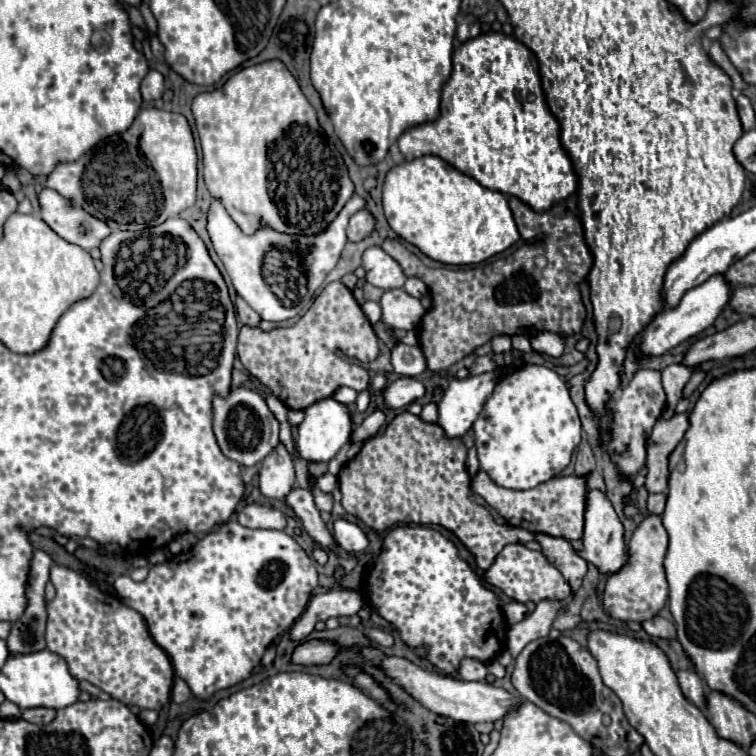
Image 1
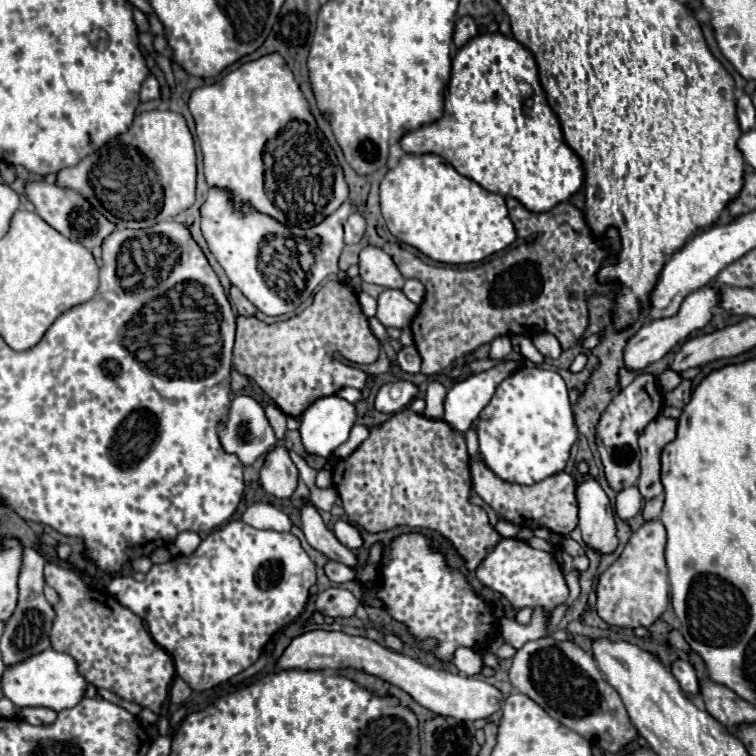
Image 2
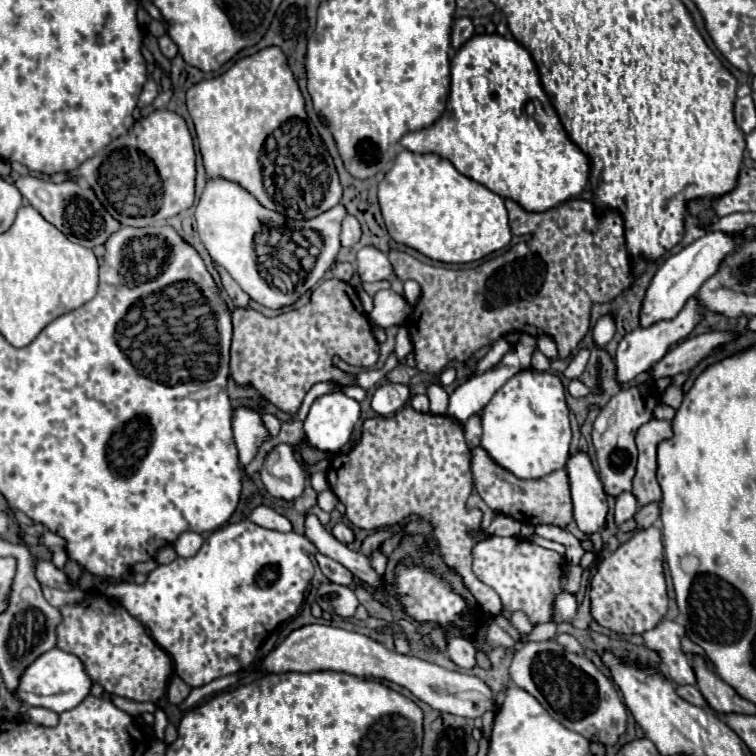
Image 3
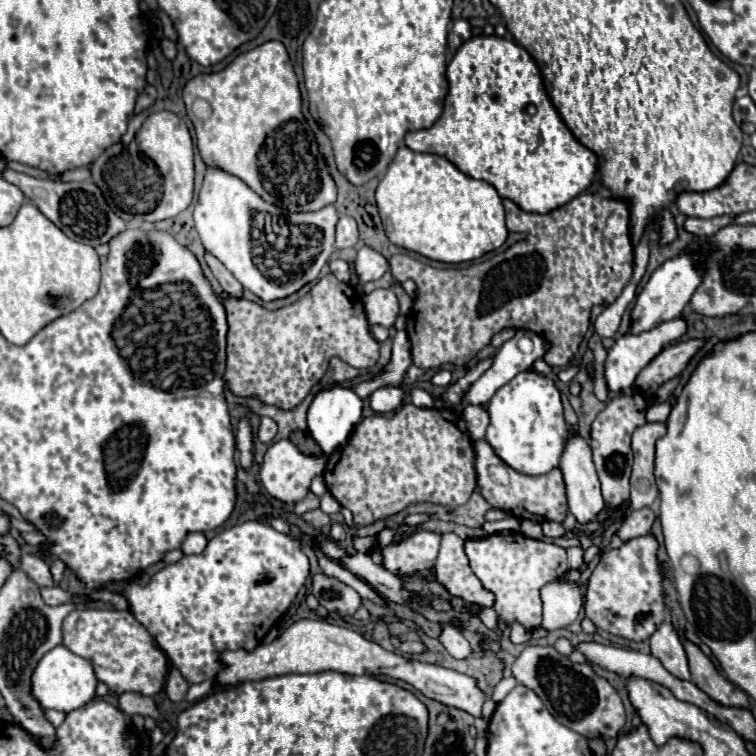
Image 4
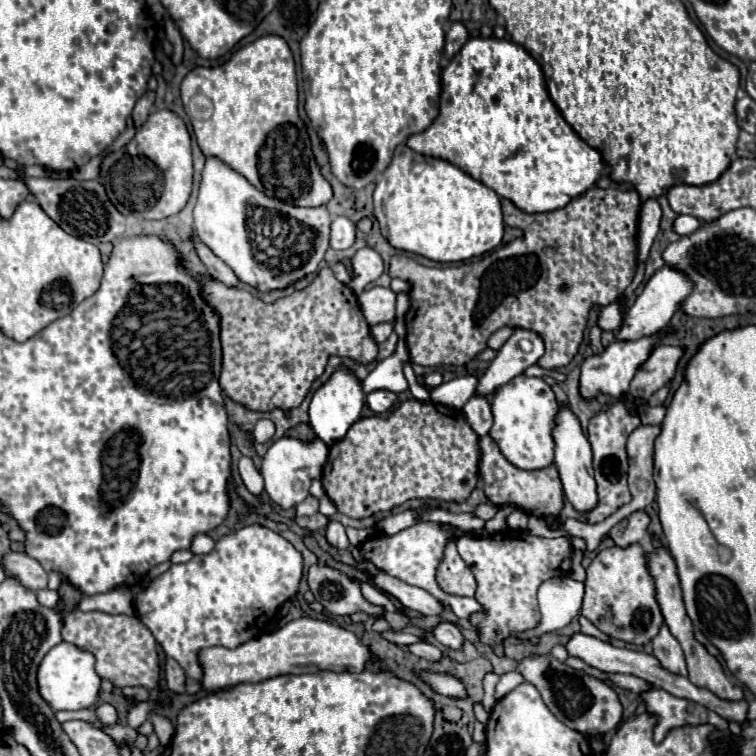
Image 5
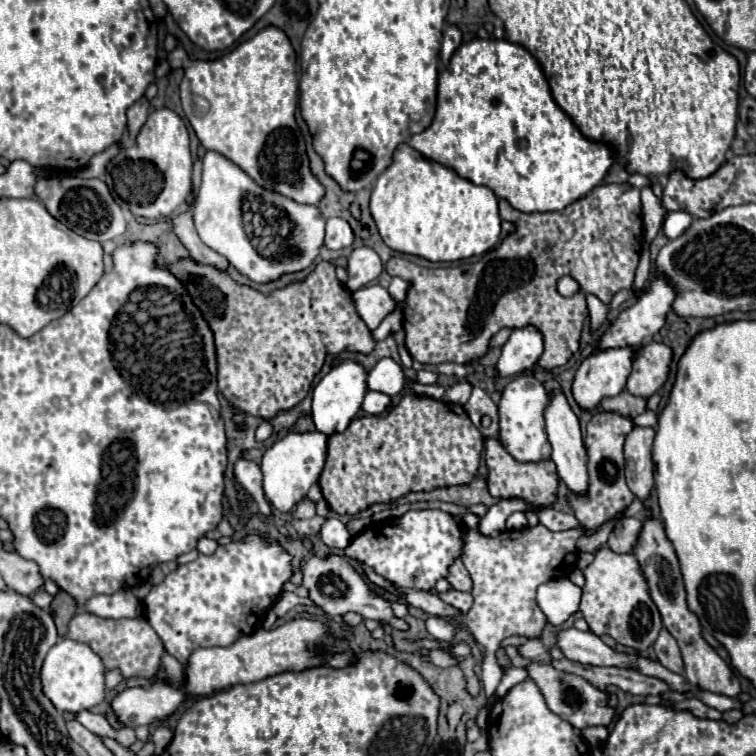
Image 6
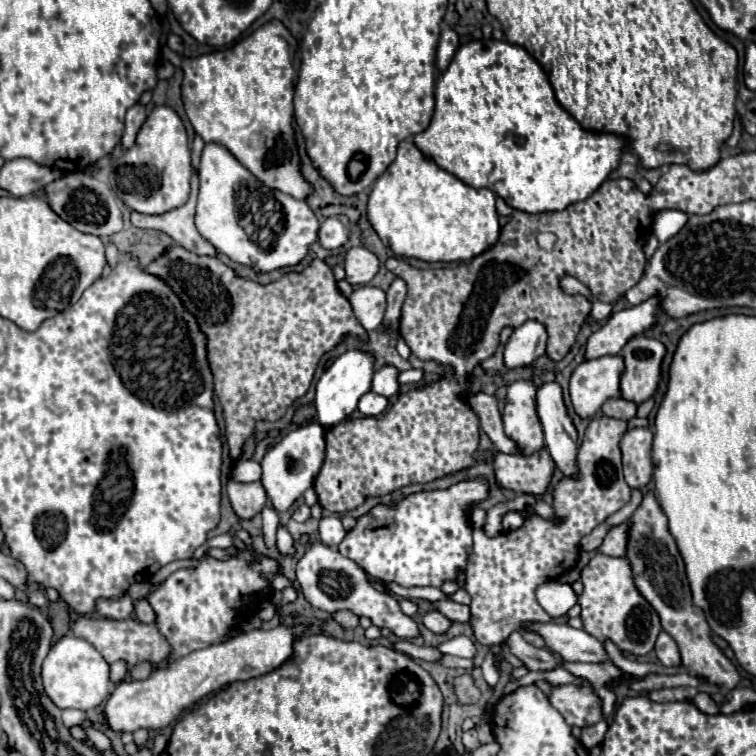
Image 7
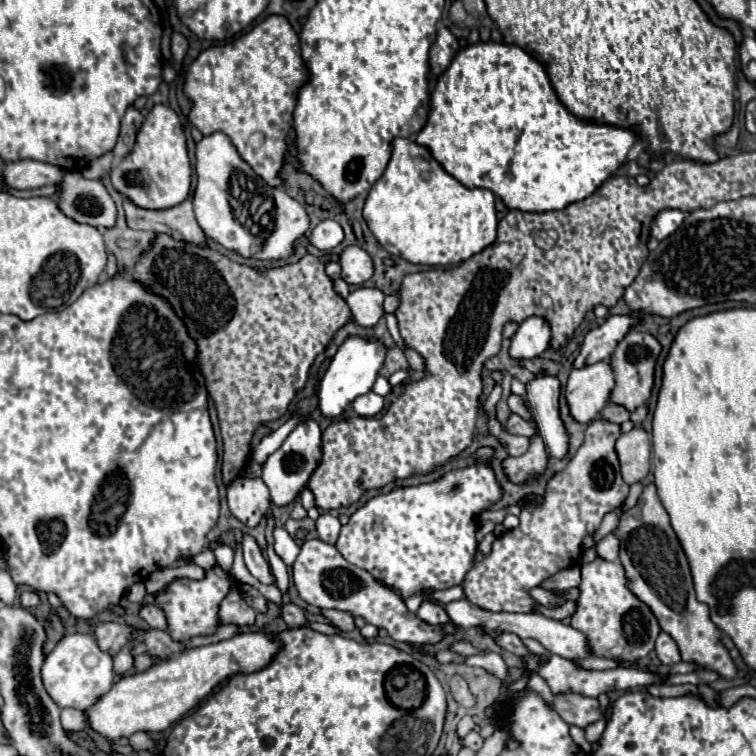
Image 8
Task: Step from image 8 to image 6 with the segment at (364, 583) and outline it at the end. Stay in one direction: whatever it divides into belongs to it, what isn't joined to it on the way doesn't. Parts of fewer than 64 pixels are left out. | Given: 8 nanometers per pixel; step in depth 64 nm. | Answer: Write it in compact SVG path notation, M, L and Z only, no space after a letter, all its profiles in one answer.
M312 554L306 560L304 568L302 568L302 584L308 588L308 598L330 616L336 616L336 614L342 616L346 612L356 612L362 618L372 618L380 624L390 624L396 630L408 630L410 628L402 618L394 616L390 600L376 594L366 584L362 574L344 556L338 556L338 554Z

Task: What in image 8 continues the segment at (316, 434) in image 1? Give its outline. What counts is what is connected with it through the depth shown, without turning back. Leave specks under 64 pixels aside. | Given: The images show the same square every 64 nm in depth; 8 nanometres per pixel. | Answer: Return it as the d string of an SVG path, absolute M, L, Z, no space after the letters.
M348 336L338 352L334 354L322 382L320 382L320 410L326 418L338 418L358 396L368 394L380 374L380 368L384 364L388 348L374 336L362 338L362 336Z

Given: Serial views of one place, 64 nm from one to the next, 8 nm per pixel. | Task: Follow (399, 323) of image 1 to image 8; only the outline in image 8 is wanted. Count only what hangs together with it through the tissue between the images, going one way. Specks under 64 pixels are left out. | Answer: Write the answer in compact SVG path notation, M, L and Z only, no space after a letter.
M366 286L356 288L346 298L352 318L366 328L372 328L380 320L380 316L384 316L382 302L384 302L384 294L378 288L366 288Z

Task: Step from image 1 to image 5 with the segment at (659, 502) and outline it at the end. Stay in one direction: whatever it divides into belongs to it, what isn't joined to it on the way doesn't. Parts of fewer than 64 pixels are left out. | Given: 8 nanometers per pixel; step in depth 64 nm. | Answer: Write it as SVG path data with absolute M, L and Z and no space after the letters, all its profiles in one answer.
M634 512L610 530L610 538L614 540L616 546L626 548L630 544L640 542L648 534L648 524L650 518L646 512Z

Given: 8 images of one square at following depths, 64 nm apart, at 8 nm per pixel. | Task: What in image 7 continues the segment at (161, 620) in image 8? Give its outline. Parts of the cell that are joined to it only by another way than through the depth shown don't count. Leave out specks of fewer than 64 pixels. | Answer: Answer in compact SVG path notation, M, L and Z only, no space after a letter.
M140 600L140 602L136 604L136 618L138 618L140 622L152 624L152 622L156 622L156 612L152 610L152 606L150 606L146 600Z

